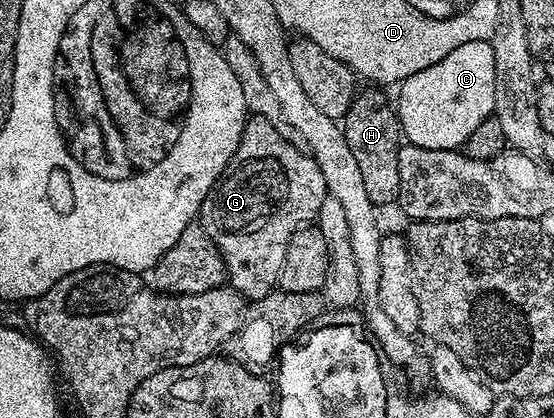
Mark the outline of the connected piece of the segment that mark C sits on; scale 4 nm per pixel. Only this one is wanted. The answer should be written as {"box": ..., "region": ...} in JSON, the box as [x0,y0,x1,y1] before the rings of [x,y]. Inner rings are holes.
{"box":[397,40,495,149],"region":[[[490,40],[463,43],[441,63],[409,75],[398,86],[397,112],[401,133],[410,144],[430,149],[459,149],[469,135],[495,112],[495,72]]]}

